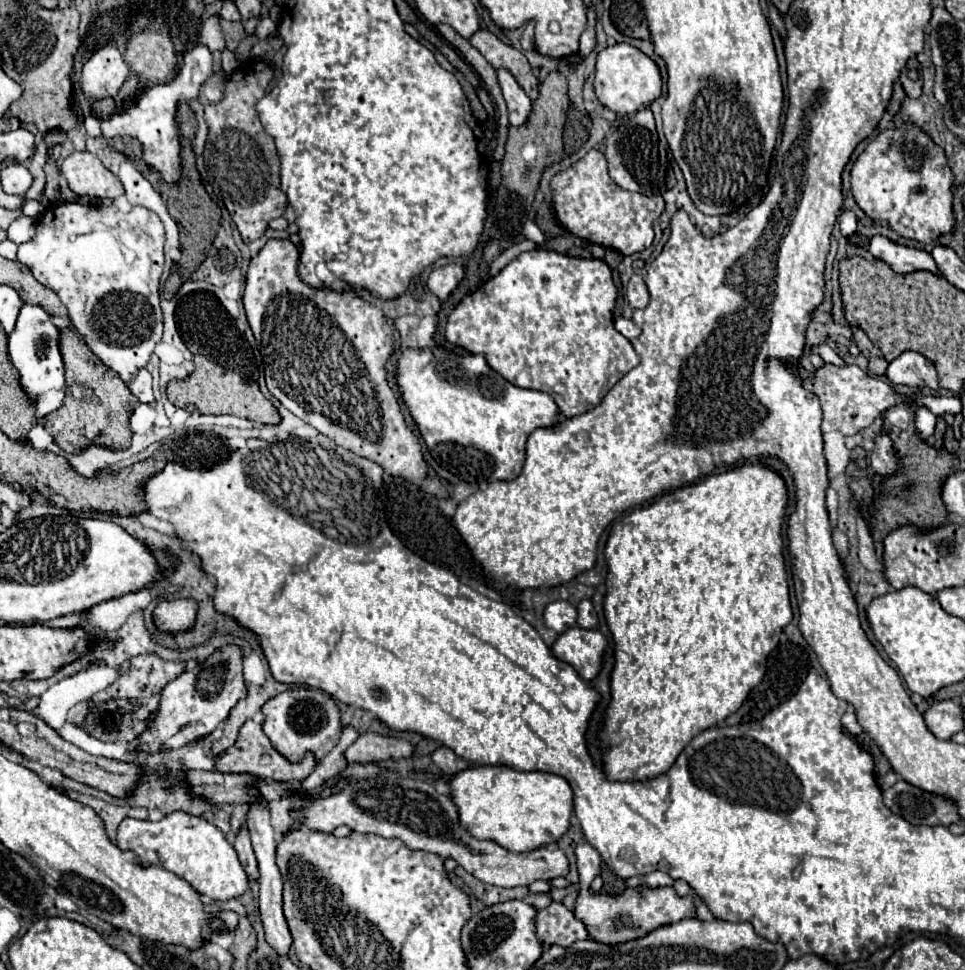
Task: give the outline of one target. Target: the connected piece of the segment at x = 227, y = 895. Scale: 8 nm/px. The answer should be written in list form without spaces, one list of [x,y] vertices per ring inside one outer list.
[[[173,812],[159,822],[125,818],[119,824],[117,846],[123,852],[135,852],[137,864],[141,866],[161,866],[183,876],[199,894],[213,900],[239,898],[249,888],[247,874],[239,864],[235,848],[225,840],[223,832],[205,818],[189,816],[185,812]]]

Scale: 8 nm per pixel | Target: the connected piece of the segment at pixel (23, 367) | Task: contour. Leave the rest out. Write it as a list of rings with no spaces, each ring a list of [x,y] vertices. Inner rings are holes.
[[[25,304],[21,308],[17,326],[9,334],[9,358],[19,370],[21,384],[31,398],[41,398],[47,390],[65,386],[65,366],[59,350],[59,328],[53,324],[53,314],[49,314],[39,304]]]

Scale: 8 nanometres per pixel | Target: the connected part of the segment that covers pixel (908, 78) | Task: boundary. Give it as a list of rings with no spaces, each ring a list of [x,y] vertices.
[[[911,58],[907,66],[901,70],[901,84],[909,98],[919,98],[923,94],[923,78],[921,78],[921,64],[917,58]]]

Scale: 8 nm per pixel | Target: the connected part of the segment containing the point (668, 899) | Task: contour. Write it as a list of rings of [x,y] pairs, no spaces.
[[[581,842],[575,848],[575,856],[577,856],[579,878],[581,878],[581,890],[579,890],[579,898],[575,904],[575,916],[583,918],[583,922],[587,922],[587,928],[591,930],[593,940],[607,942],[607,944],[627,942],[627,940],[639,938],[639,936],[643,936],[643,934],[647,934],[659,926],[673,924],[673,922],[679,922],[683,918],[695,916],[693,896],[681,898],[681,896],[677,896],[677,892],[673,888],[657,888],[657,890],[627,888],[623,892],[623,896],[617,896],[617,898],[607,896],[607,894],[589,894],[589,884],[591,884],[593,876],[597,876],[601,872],[601,856],[587,842]]]

